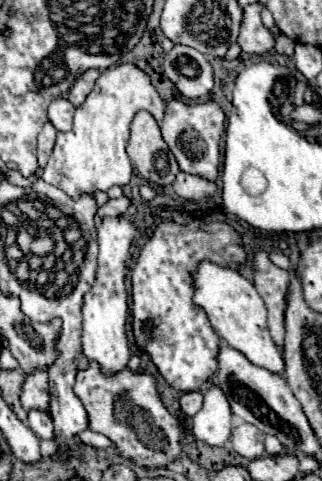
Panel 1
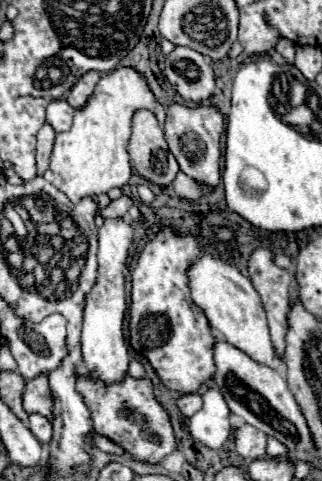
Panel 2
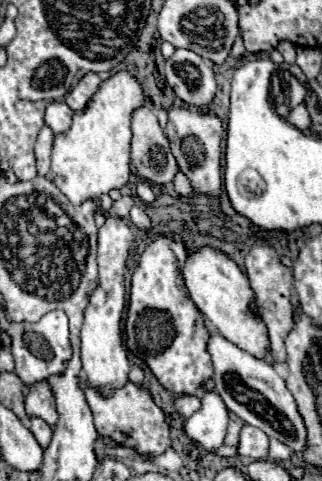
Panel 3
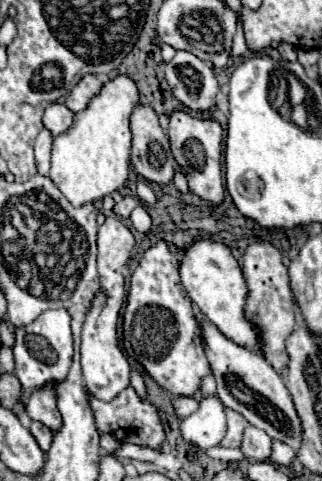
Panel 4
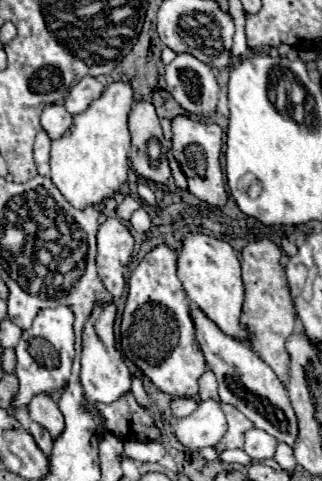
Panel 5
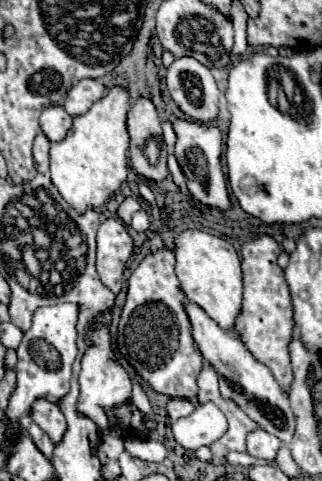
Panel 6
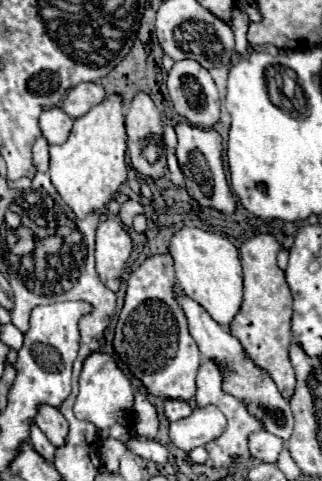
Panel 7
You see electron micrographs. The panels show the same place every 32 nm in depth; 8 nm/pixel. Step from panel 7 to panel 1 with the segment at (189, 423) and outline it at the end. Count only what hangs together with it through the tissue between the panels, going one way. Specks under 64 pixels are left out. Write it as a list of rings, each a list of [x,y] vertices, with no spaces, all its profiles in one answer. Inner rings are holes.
[[[212,386],[204,392],[202,410],[192,416],[192,434],[196,440],[206,442],[208,446],[224,446],[232,430],[232,410],[220,388]]]

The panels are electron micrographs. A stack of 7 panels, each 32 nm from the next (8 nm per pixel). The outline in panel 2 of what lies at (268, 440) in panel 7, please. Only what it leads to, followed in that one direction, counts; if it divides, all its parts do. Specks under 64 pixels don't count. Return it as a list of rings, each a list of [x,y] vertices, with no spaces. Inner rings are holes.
[[[244,424],[236,430],[236,442],[234,442],[234,450],[244,456],[244,458],[264,458],[266,456],[266,440],[268,436],[250,424]]]

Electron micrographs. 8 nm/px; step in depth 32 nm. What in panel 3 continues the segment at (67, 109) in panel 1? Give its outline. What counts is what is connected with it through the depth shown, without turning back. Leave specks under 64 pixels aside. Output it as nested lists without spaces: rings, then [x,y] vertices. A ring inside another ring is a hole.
[[[50,102],[48,108],[46,108],[44,122],[54,134],[60,134],[60,132],[66,132],[70,128],[72,116],[74,116],[74,112],[68,108],[68,104],[64,104],[64,102]]]

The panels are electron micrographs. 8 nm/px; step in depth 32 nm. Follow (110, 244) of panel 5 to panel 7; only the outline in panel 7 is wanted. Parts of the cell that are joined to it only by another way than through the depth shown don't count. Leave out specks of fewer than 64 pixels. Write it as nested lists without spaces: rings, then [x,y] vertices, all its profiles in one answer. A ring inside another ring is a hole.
[[[106,218],[96,230],[96,272],[112,292],[120,288],[122,270],[130,258],[132,240],[118,218]]]

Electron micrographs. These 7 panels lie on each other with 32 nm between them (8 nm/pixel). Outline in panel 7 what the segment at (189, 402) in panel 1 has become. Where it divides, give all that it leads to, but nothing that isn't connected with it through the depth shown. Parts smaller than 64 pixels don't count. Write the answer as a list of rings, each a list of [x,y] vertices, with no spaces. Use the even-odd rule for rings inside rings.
[[[166,400],[164,402],[164,416],[168,418],[168,422],[176,422],[190,414],[192,414],[192,408],[184,400]]]

